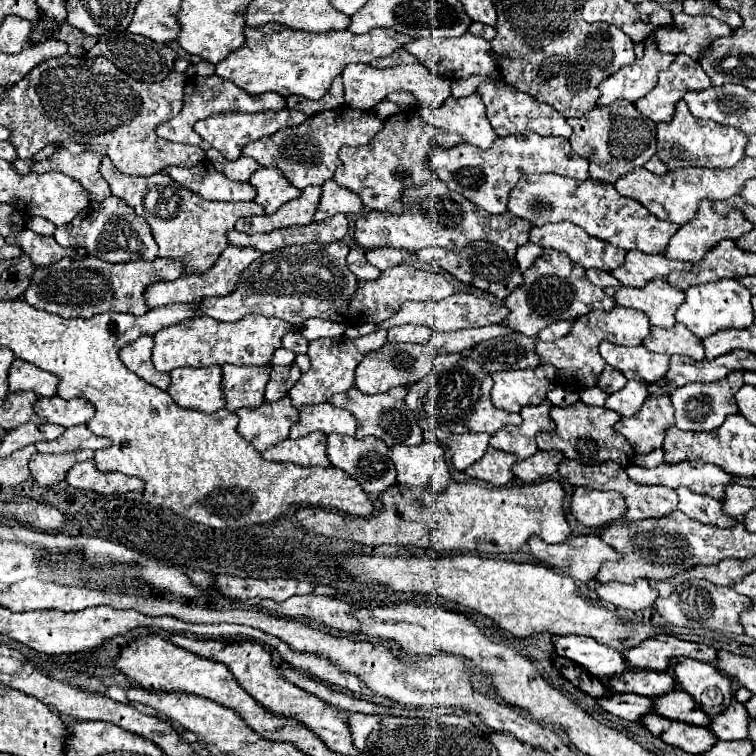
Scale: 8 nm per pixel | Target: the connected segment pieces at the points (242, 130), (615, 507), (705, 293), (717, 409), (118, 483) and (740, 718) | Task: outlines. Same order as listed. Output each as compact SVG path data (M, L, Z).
M226 112L196 122L194 130L204 142L220 150L228 160L236 160L242 156L242 148L250 140L260 138L260 124L264 124L264 116L266 114Z
M580 486L572 496L570 510L580 524L588 528L602 528L624 516L626 502L618 492Z
M720 280L692 286L686 290L684 304L676 310L676 320L688 326L698 338L708 338L710 334L726 328L748 328L754 320L750 298L750 290L738 280Z
M732 372L720 382L710 382L710 384L698 384L696 382L696 384L686 384L682 388L676 388L670 394L670 400L676 408L676 428L694 430L694 432L710 432L710 430L716 430L718 426L722 426L722 422L730 414L738 412L734 394L738 392L740 386L744 386L742 374L744 372Z
M94 460L72 466L66 474L66 482L72 488L92 490L98 494L124 494L132 490L144 490L144 482L140 478L126 476L120 472L100 472L96 470Z
M730 702L720 714L710 718L708 730L718 740L744 740L748 736L748 712L740 702Z

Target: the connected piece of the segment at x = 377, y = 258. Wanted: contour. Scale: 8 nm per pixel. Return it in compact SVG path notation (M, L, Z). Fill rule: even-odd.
M374 248L374 250L366 250L366 258L372 266L376 266L378 270L386 270L392 266L398 266L406 260L408 252L404 250L396 250L396 248Z

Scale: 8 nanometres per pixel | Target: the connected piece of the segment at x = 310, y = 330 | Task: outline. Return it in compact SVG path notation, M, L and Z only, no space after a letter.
M310 318L308 322L304 322L304 326L300 328L302 334L308 340L320 340L320 338L336 338L342 336L346 326L338 324L338 322L328 322L328 320L318 320L318 318Z

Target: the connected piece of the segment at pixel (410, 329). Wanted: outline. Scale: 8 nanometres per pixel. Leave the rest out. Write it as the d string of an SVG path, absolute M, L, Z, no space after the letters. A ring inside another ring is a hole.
M396 326L392 330L388 330L388 338L386 342L390 344L398 344L398 342L410 342L410 344L426 344L432 336L432 330L428 330L426 326Z

